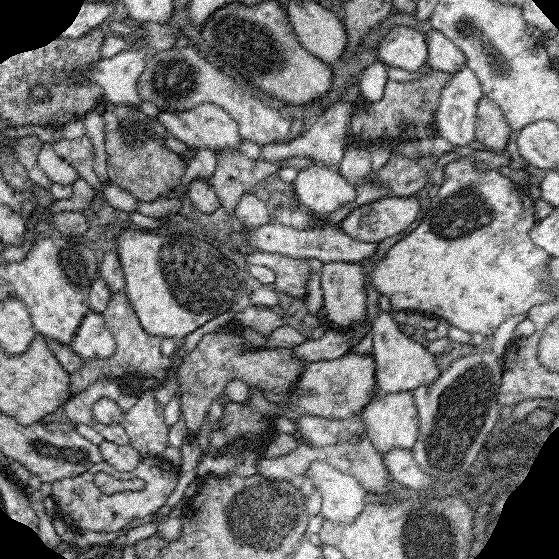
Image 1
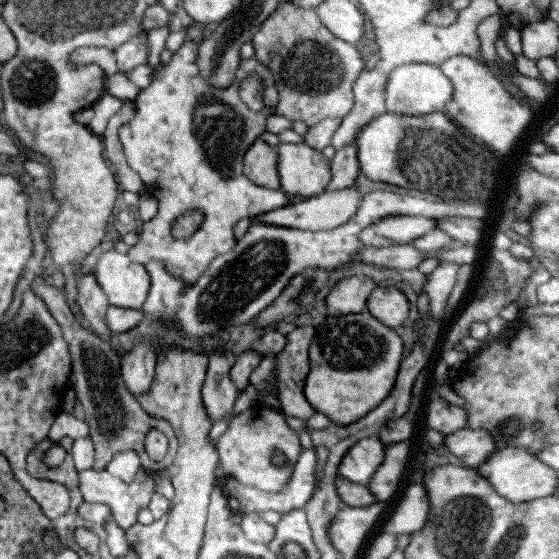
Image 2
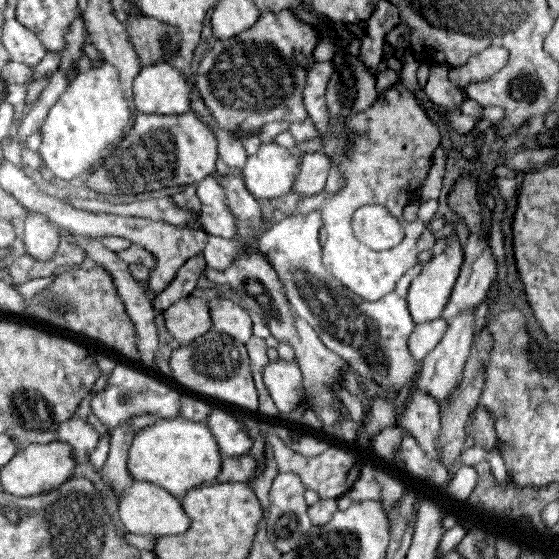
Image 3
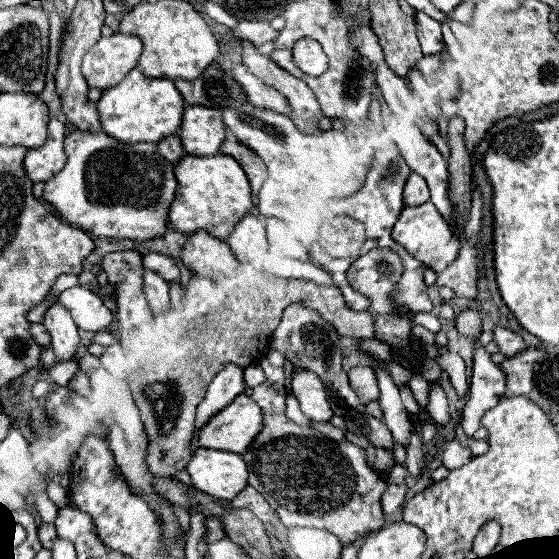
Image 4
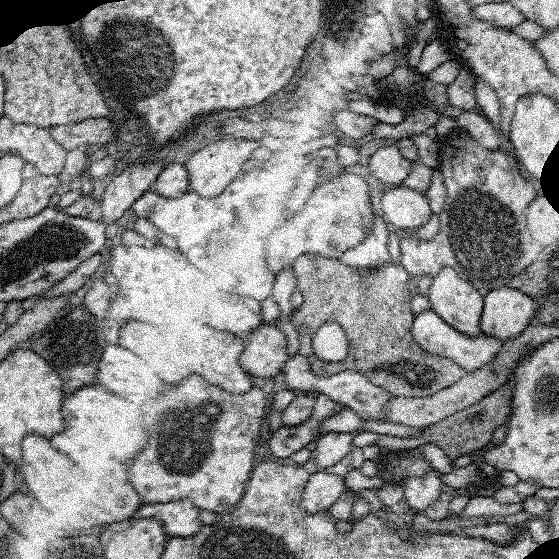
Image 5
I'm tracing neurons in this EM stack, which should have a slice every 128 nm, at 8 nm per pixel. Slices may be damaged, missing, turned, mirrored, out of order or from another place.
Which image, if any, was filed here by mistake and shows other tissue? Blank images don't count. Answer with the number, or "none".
none

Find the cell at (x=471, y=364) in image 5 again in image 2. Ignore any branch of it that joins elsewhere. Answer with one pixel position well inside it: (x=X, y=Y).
(x=329, y=210)

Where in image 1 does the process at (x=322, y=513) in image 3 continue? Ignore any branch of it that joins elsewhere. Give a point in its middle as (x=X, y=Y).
(x=123, y=459)

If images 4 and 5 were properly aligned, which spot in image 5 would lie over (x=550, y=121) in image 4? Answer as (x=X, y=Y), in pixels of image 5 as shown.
(x=111, y=26)

